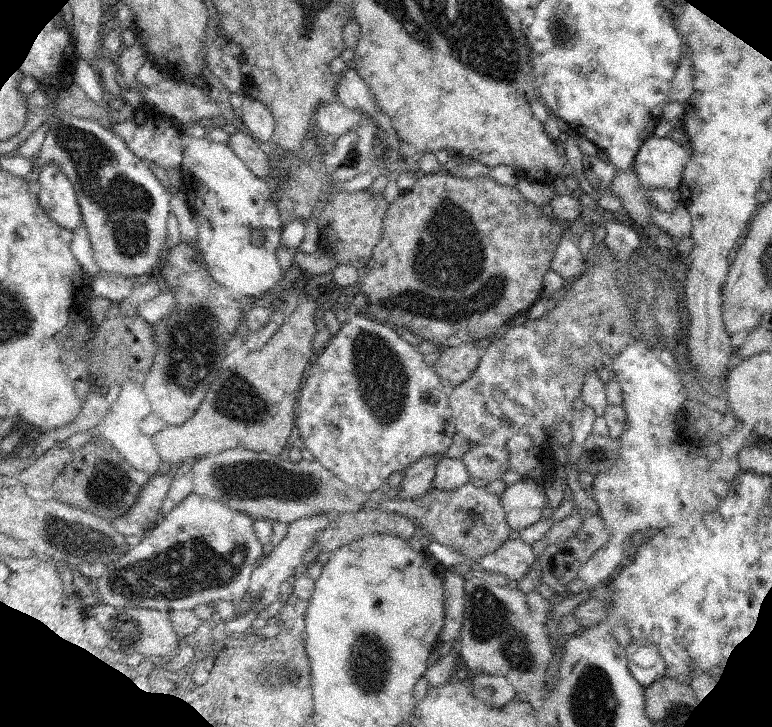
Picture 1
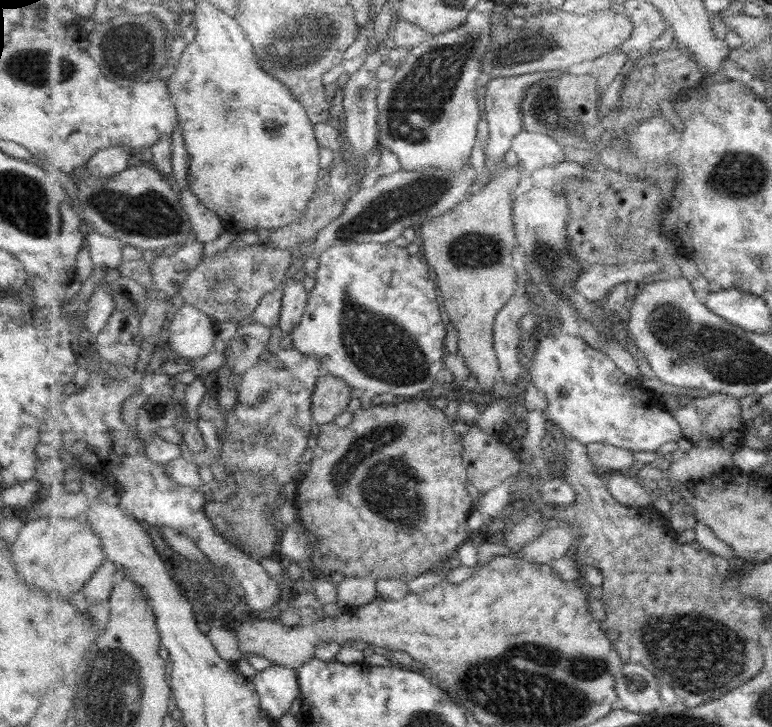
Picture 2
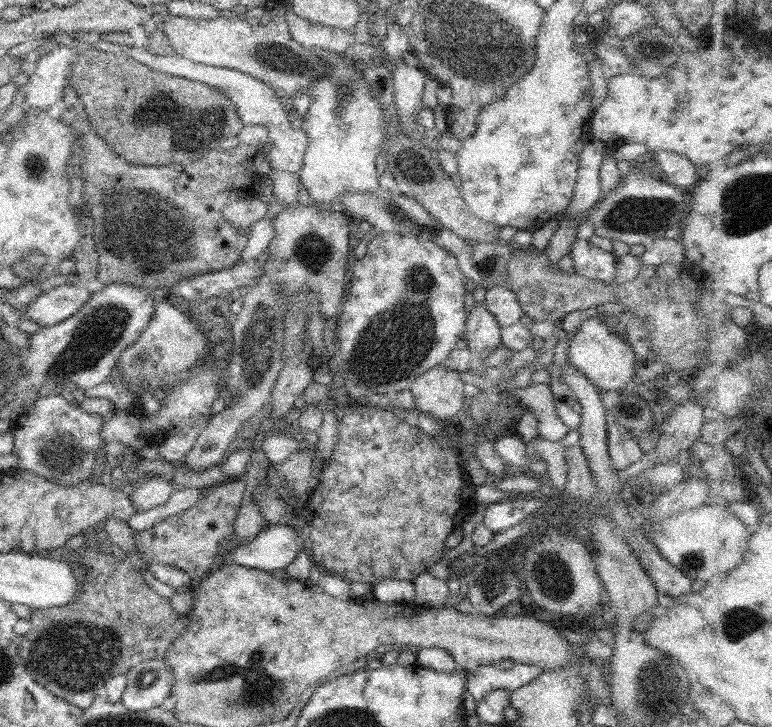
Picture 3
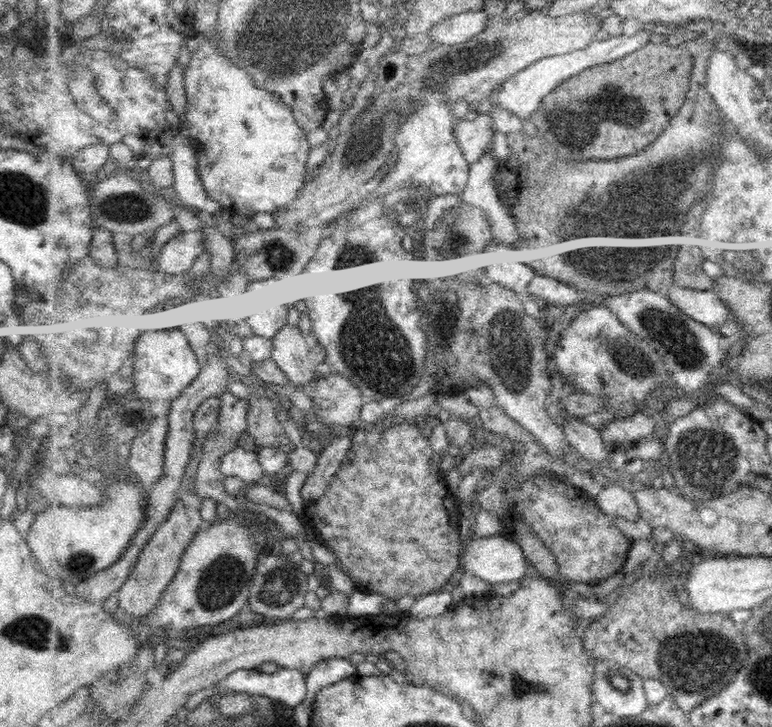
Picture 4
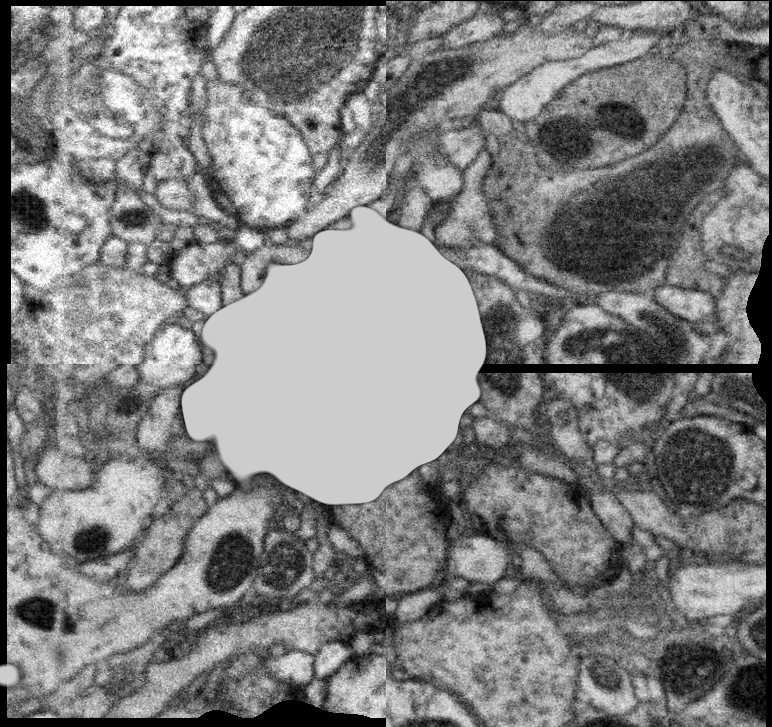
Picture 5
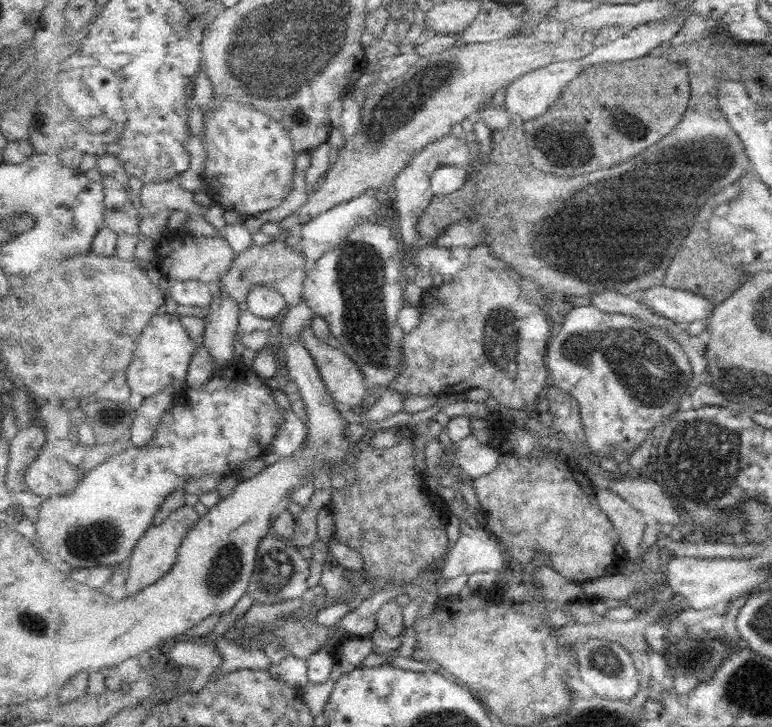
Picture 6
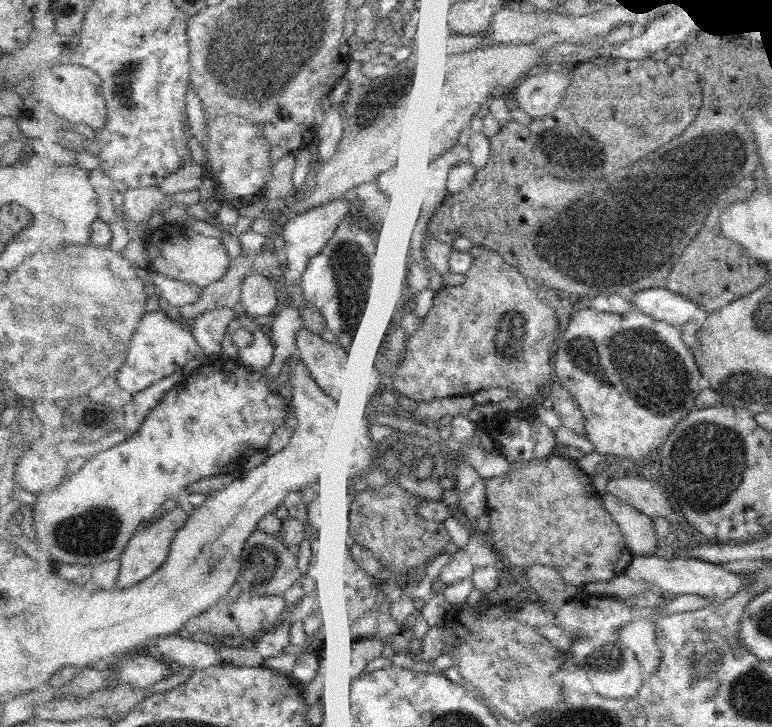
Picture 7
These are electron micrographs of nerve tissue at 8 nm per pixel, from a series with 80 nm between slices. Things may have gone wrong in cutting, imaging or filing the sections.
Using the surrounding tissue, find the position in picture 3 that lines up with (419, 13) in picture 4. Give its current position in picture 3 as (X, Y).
(351, 21)

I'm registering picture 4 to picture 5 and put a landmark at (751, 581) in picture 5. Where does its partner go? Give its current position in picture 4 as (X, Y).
(758, 576)

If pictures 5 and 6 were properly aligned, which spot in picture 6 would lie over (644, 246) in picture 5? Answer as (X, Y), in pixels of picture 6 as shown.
(647, 246)

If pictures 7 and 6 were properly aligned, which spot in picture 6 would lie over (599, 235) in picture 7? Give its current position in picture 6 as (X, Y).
(589, 234)

